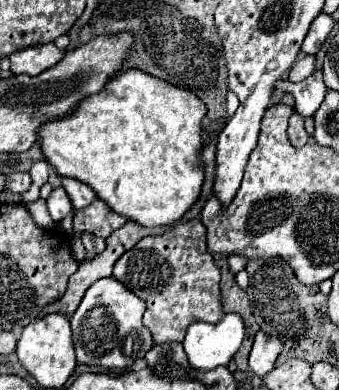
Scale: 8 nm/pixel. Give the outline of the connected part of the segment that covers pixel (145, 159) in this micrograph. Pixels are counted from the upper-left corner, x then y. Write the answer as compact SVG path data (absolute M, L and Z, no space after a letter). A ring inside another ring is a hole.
M131 68L103 86L107 94L85 96L69 114L37 130L45 160L63 178L85 182L97 198L141 226L177 222L199 198L203 166L197 160L203 102L189 90Z

